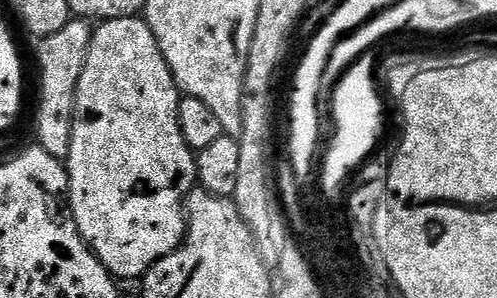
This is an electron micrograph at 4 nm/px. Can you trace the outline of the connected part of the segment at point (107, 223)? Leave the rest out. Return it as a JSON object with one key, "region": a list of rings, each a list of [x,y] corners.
{"region":[[[124,16],[118,20],[106,20],[93,33],[93,41],[89,43],[87,62],[81,71],[81,81],[77,83],[75,94],[75,106],[73,107],[73,130],[71,132],[71,150],[67,157],[67,171],[69,174],[69,190],[67,203],[74,222],[81,232],[85,243],[93,249],[103,266],[118,281],[133,280],[141,276],[156,260],[169,256],[184,241],[187,236],[187,208],[186,200],[190,192],[194,191],[197,179],[197,158],[193,149],[187,146],[187,142],[181,133],[179,126],[179,106],[182,93],[176,82],[173,81],[171,70],[159,50],[157,40],[153,37],[153,31],[144,18],[137,16]]]}

